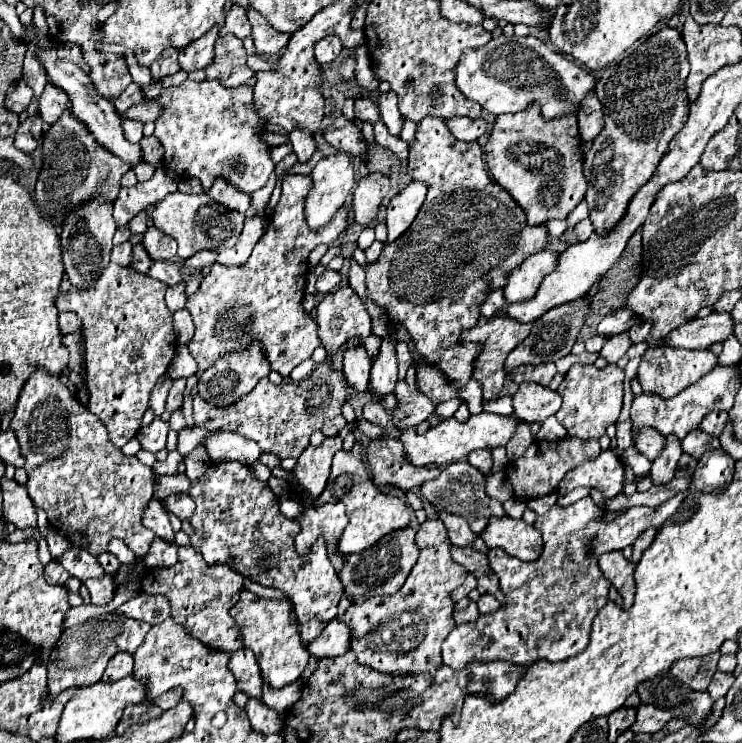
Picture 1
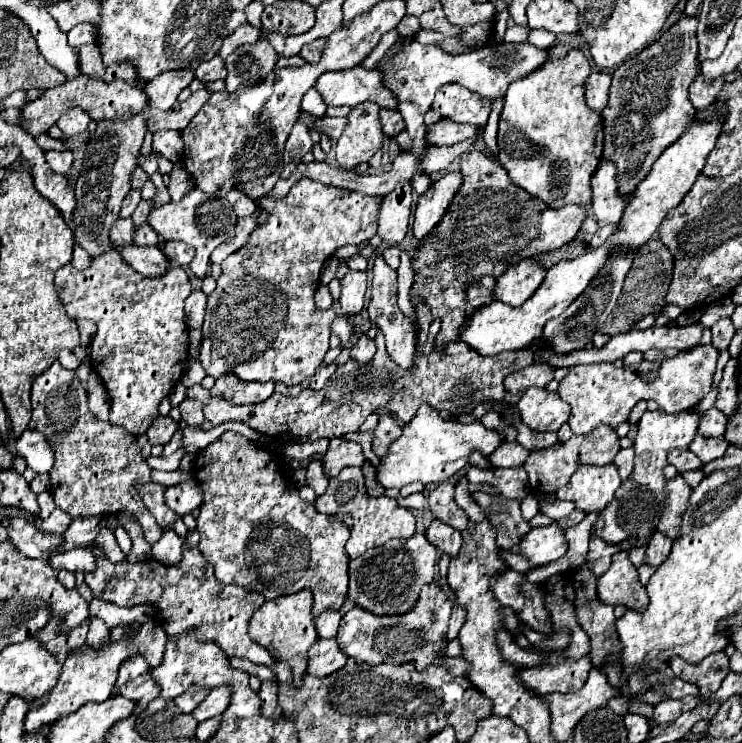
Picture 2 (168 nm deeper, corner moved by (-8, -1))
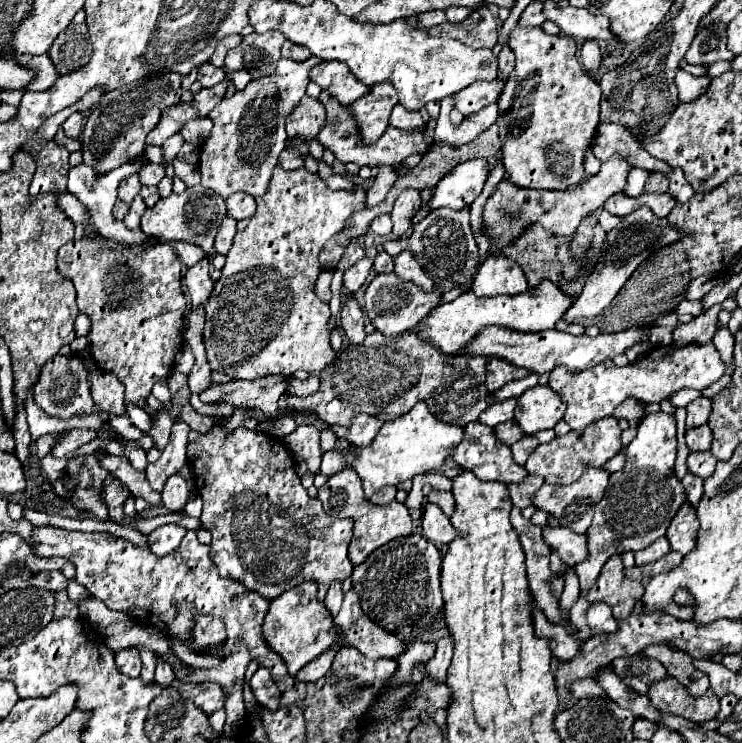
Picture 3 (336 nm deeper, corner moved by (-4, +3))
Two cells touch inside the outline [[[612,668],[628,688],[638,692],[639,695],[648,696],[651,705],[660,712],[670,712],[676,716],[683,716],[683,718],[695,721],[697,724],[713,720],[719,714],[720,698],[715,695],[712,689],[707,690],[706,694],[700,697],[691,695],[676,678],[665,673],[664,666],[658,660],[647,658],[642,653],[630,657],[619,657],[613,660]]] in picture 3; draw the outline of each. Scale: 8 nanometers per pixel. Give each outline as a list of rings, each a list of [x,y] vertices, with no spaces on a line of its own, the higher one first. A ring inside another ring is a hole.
[[[642,653],[613,660],[612,668],[619,679],[639,695],[647,695],[650,684],[666,677],[665,669],[658,660],[647,658]]]
[[[668,674],[650,684],[646,696],[651,705],[660,712],[683,716],[697,724],[713,720],[719,714],[720,698],[712,689],[707,690],[703,696],[693,696],[676,678]]]

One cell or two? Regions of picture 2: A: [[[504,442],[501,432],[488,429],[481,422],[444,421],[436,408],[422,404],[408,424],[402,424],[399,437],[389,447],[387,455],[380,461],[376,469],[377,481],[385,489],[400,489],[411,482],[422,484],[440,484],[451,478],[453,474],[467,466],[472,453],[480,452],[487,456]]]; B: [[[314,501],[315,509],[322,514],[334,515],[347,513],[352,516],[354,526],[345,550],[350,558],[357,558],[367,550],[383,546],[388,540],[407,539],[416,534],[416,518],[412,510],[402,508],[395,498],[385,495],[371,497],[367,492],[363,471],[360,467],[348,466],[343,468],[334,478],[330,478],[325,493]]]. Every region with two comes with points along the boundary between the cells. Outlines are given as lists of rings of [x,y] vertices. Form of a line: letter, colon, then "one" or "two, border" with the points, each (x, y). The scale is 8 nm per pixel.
A: one
B: one

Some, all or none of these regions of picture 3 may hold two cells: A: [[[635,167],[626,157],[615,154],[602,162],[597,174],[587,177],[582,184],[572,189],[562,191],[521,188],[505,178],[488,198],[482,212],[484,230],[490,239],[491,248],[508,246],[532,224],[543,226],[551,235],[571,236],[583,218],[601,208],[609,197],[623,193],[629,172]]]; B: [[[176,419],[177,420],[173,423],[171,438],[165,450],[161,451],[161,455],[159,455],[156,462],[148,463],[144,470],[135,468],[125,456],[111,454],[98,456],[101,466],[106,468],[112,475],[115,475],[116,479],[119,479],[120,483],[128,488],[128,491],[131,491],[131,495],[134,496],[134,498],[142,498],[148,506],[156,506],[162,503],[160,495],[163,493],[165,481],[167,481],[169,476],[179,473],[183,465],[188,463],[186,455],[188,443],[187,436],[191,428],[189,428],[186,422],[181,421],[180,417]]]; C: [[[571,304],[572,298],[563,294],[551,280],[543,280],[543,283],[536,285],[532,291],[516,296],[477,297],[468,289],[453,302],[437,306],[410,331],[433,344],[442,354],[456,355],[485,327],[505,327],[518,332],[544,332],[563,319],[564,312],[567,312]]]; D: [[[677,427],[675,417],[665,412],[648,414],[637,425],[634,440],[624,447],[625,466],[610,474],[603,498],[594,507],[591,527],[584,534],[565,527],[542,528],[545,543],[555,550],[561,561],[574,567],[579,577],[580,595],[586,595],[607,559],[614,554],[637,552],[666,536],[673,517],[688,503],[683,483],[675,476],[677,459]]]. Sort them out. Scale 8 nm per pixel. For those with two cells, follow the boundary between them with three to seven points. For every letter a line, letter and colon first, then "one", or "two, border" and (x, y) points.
A: one
B: two, border (144, 470), (146, 480), (160, 494)
C: one
D: two, border (586, 533), (588, 556), (574, 567)

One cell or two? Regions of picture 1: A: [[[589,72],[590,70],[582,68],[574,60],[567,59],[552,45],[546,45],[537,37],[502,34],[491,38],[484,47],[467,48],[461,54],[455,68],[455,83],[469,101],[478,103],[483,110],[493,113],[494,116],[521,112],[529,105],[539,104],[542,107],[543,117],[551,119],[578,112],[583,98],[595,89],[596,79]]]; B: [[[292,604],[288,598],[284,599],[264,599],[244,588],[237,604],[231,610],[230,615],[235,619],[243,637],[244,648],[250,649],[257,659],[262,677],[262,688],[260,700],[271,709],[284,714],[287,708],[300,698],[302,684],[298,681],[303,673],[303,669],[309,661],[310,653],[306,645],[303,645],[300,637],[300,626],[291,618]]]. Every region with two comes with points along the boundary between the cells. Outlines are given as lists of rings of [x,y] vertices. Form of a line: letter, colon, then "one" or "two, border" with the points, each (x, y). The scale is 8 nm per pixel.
A: one
B: two, border (297, 680), (281, 688), (275, 688), (265, 681), (262, 682)

